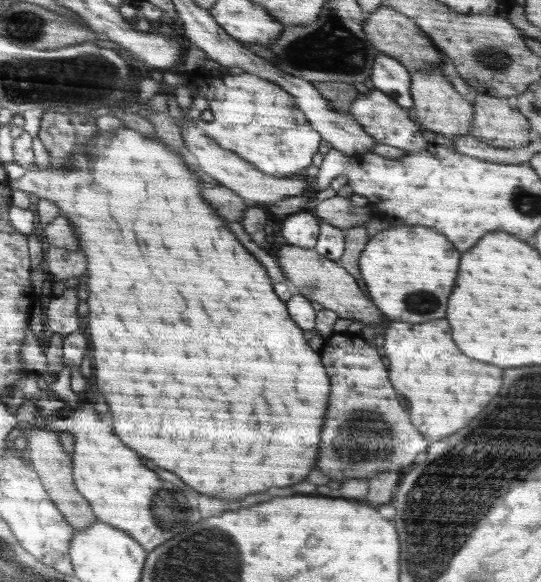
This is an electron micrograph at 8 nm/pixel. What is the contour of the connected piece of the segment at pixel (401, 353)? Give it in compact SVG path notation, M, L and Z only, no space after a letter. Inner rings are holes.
M403 321L390 323L385 331L385 337L382 338L385 339L385 357L391 363L391 381L399 385L399 393L403 393L403 397L409 401L411 421L415 421L415 425L419 425L419 429L423 429L423 435L431 437L431 441L439 441L469 425L469 421L477 413L481 413L481 409L501 389L503 369L463 355L451 339L451 327L447 321L429 321L423 325L409 325Z

